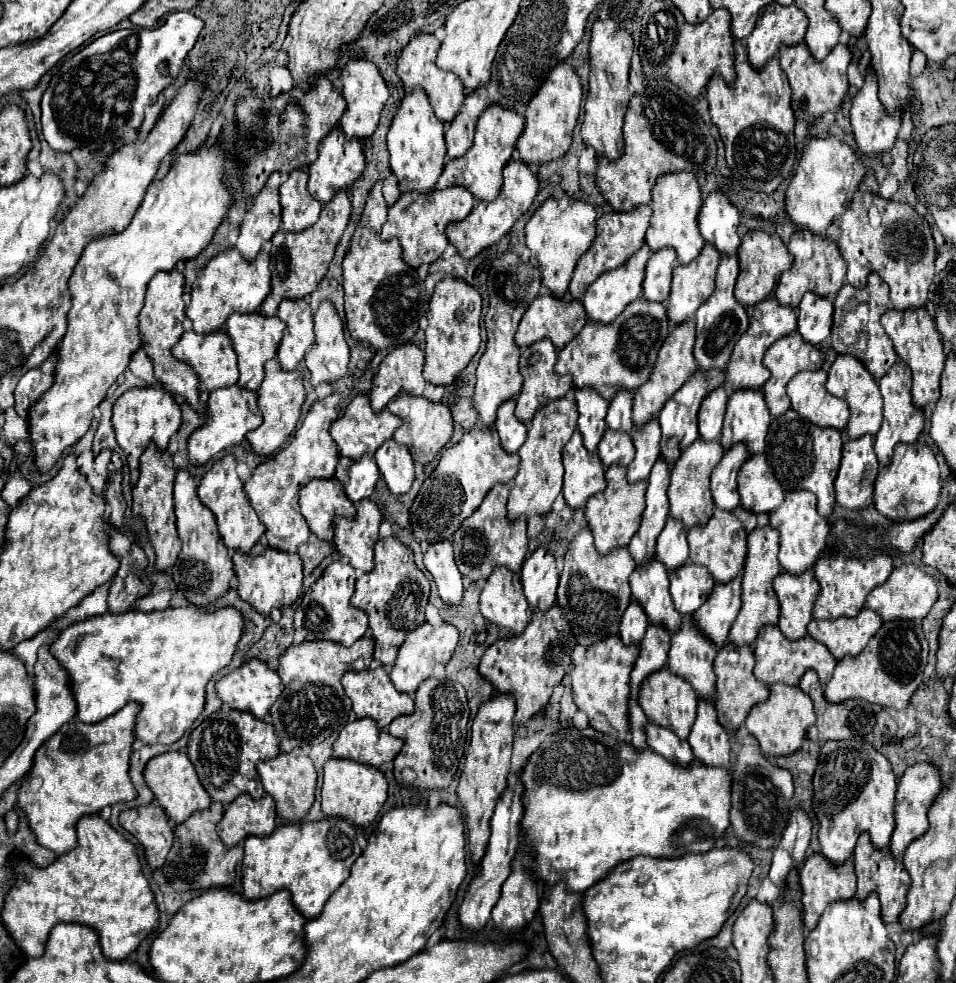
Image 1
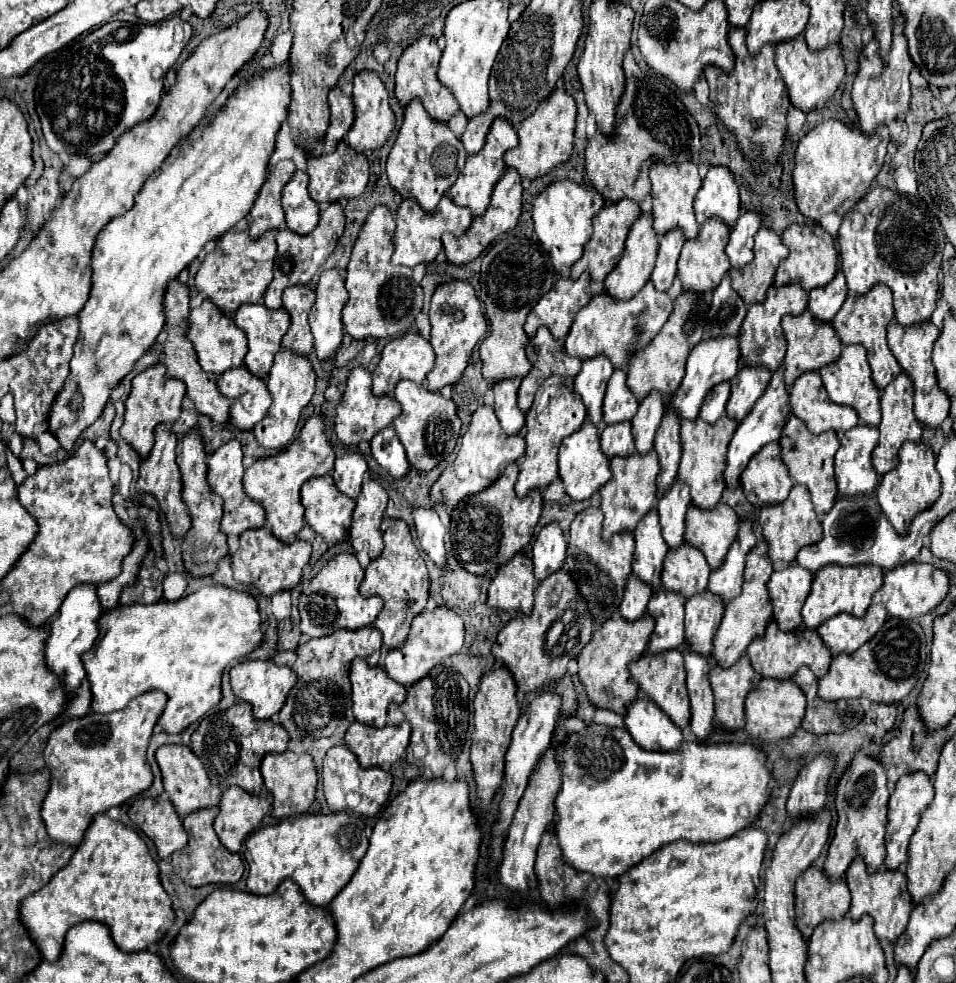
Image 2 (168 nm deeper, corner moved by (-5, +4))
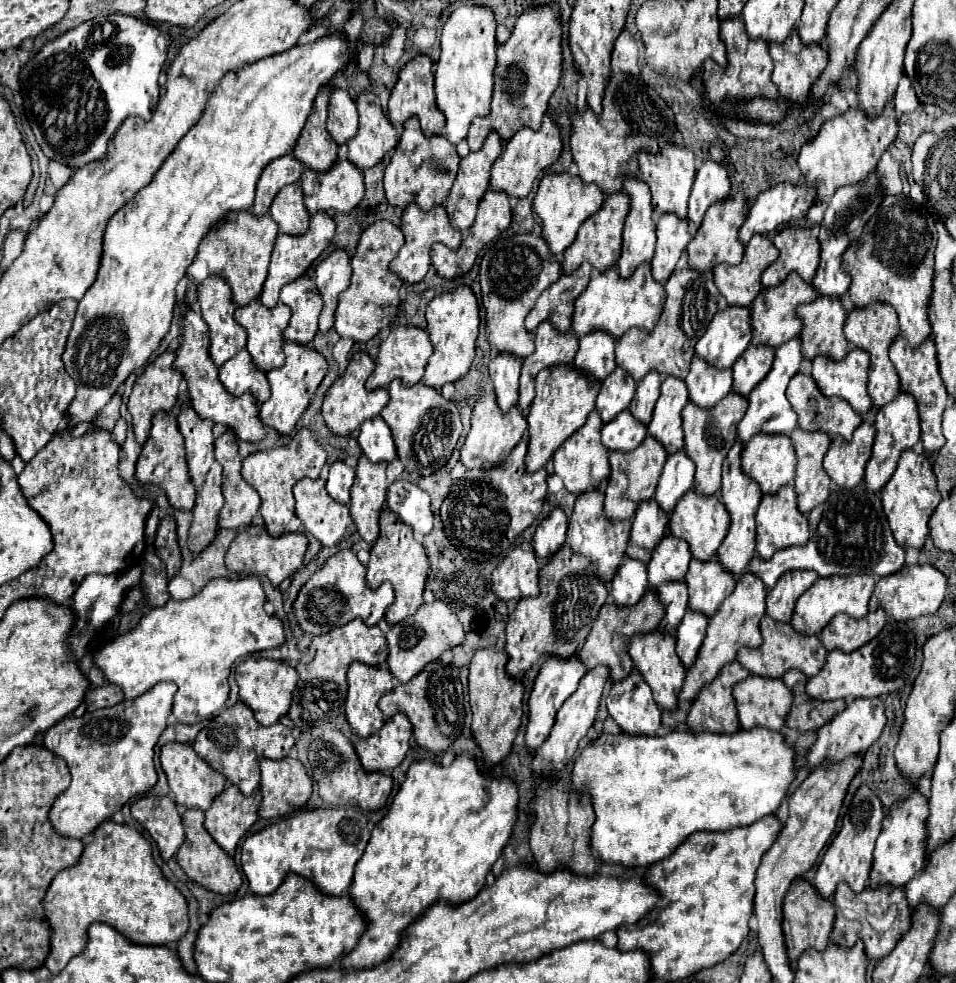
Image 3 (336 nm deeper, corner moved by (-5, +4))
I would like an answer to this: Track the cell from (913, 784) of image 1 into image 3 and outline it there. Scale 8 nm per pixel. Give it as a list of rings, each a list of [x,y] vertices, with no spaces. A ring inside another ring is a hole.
[[[915,790],[907,800],[897,804],[893,812],[889,812],[883,820],[881,834],[877,838],[875,854],[873,854],[873,870],[869,878],[869,888],[879,888],[879,886],[893,886],[893,888],[903,888],[917,872],[921,872],[921,866],[925,866],[925,854],[927,854],[927,798]]]

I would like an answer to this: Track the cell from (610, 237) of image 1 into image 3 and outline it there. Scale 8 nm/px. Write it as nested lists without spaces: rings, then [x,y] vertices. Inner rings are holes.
[[[625,192],[607,196],[607,200],[601,206],[601,212],[595,212],[593,216],[589,216],[589,220],[585,220],[585,224],[581,224],[577,240],[565,250],[565,264],[561,264],[563,272],[569,274],[577,270],[581,262],[589,262],[599,272],[603,272],[609,266],[615,266],[621,256],[621,232],[627,214],[629,214],[629,196]]]

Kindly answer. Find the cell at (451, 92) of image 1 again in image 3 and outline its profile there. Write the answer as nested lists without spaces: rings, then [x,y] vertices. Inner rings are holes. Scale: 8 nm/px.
[[[415,56],[399,74],[399,80],[391,92],[389,98],[389,108],[387,108],[387,118],[393,126],[405,124],[409,118],[419,118],[421,130],[425,136],[439,136],[443,134],[445,128],[445,116],[441,116],[441,110],[435,104],[433,96],[433,62],[429,56]]]

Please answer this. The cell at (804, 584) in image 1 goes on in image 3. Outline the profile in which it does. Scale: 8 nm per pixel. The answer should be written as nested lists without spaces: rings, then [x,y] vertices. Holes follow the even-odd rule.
[[[785,572],[777,580],[775,588],[767,592],[767,614],[773,620],[789,622],[795,610],[797,598],[817,580],[817,572]]]

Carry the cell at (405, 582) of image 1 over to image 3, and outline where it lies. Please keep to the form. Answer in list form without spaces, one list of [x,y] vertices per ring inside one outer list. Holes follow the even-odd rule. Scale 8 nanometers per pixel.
[[[389,508],[383,510],[381,512],[381,532],[371,548],[371,560],[367,564],[367,584],[371,588],[381,586],[381,582],[385,582],[385,580],[389,580],[393,584],[395,602],[389,606],[389,610],[385,614],[385,620],[389,624],[397,624],[397,622],[413,616],[413,612],[417,612],[419,604],[423,602],[423,586],[425,586],[429,570],[431,570],[431,566],[429,566],[425,548],[421,546],[421,542],[415,540],[413,528],[403,524],[401,518],[393,510],[389,510]]]

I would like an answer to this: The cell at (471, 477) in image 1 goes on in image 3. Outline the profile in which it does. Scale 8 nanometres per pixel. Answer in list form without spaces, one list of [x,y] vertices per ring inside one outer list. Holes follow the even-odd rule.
[[[483,392],[473,406],[471,430],[465,438],[465,444],[461,446],[461,462],[467,468],[491,468],[495,464],[501,464],[501,458],[509,456],[509,452],[517,446],[517,442],[525,436],[525,432],[527,432],[527,420],[523,418],[517,406],[513,406],[509,412],[503,412],[497,406],[495,394]]]

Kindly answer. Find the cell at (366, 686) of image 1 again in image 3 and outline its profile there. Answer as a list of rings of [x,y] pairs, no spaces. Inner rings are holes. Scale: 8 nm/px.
[[[353,662],[347,672],[347,682],[347,722],[355,736],[367,738],[383,726],[383,712],[377,708],[377,702],[393,688],[393,676],[387,668]]]

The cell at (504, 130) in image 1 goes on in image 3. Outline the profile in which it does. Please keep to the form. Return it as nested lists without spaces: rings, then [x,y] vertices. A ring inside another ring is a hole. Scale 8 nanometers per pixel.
[[[491,132],[491,134],[487,136],[487,140],[483,142],[481,150],[469,152],[469,154],[459,162],[459,172],[457,172],[455,184],[453,184],[453,188],[449,190],[449,196],[447,196],[447,216],[449,216],[451,226],[457,228],[459,232],[465,232],[465,230],[471,228],[473,218],[475,218],[475,212],[477,212],[477,204],[479,204],[481,196],[487,192],[487,188],[489,188],[491,166],[493,166],[493,162],[497,160],[499,152],[501,152],[501,138],[497,136],[497,132]]]

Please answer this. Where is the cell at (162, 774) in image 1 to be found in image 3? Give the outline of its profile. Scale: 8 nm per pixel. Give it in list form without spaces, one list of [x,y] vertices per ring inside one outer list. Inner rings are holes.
[[[169,742],[161,748],[161,768],[167,774],[169,780],[169,788],[173,792],[173,798],[179,806],[185,808],[199,808],[199,810],[207,810],[209,804],[213,802],[213,796],[217,796],[217,792],[225,790],[225,776],[213,768],[209,768],[209,764],[191,748],[191,744],[177,744],[177,742]]]

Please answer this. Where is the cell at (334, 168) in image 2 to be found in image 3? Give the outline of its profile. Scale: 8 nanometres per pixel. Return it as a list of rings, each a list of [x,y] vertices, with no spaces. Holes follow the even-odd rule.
[[[347,160],[335,162],[327,172],[305,170],[301,176],[305,208],[309,214],[331,210],[349,214],[363,198],[363,172]]]

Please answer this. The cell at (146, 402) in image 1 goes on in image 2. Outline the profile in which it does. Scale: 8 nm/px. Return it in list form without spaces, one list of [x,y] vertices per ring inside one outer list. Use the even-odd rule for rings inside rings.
[[[155,364],[133,378],[131,394],[125,402],[125,420],[121,426],[121,438],[145,460],[153,448],[153,430],[157,424],[173,424],[181,414],[181,400],[185,396],[185,384],[165,374],[163,364]]]

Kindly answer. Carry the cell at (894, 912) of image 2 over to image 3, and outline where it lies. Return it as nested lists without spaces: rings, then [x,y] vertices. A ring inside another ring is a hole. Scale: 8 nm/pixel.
[[[839,884],[833,894],[833,906],[835,922],[829,934],[829,942],[839,948],[851,948],[857,940],[863,940],[869,960],[879,960],[887,956],[895,948],[897,940],[911,928],[911,916],[909,906],[905,904],[903,888],[865,888],[863,892],[855,894],[849,892],[847,884]]]

